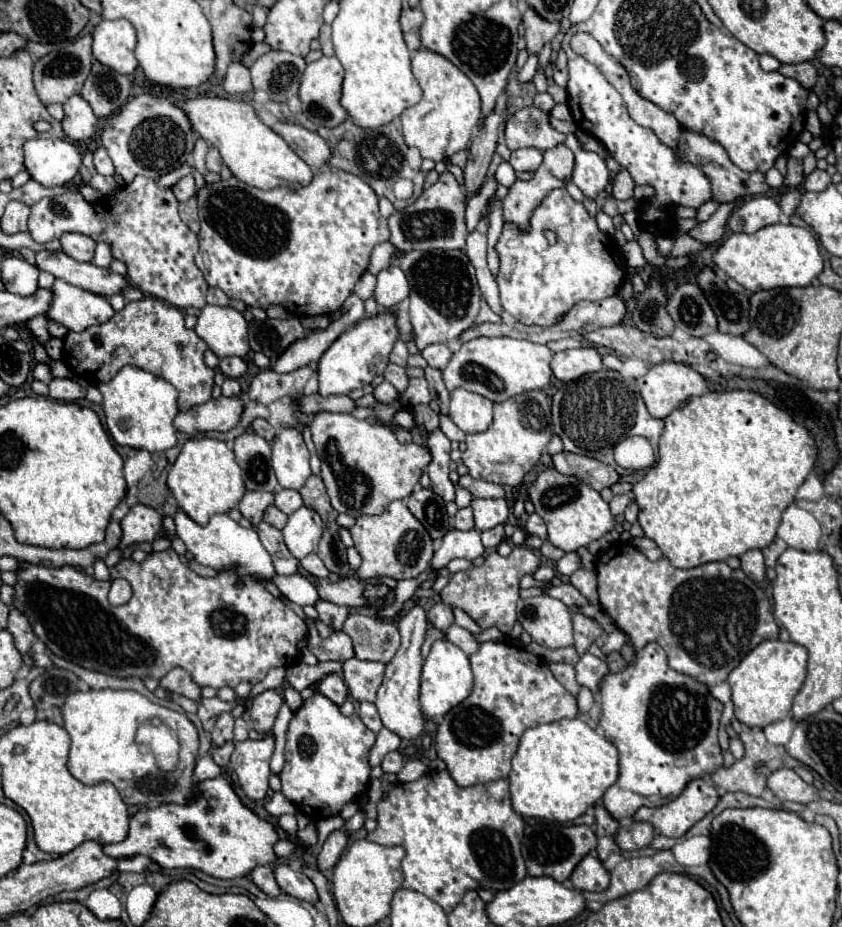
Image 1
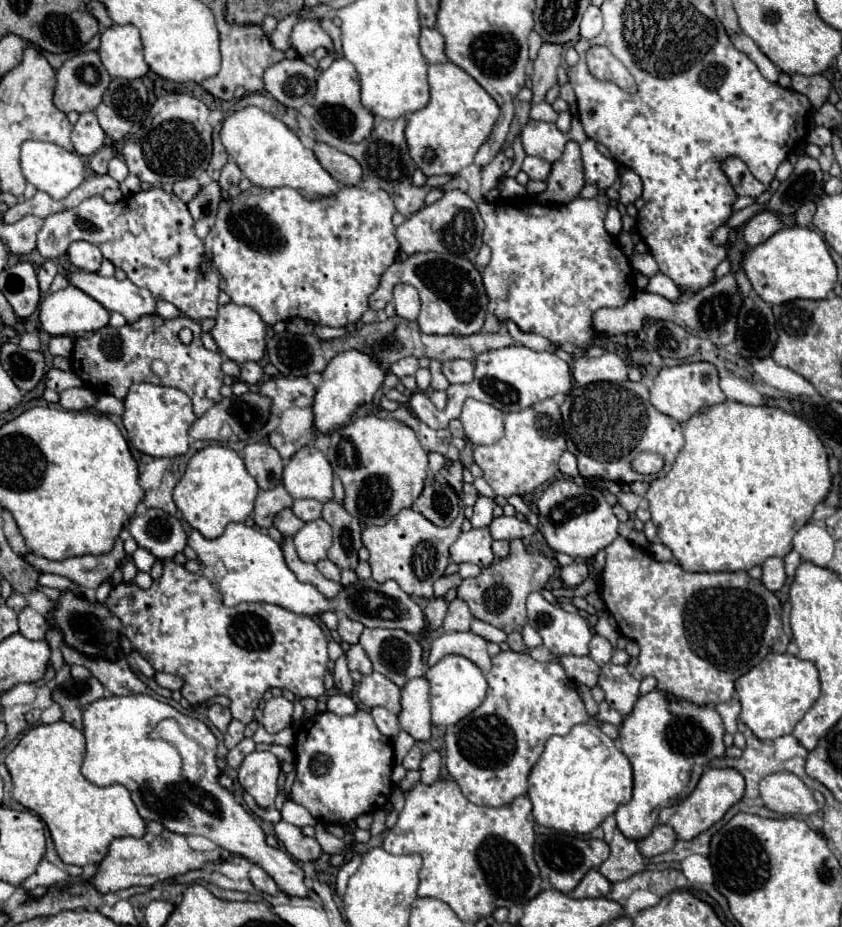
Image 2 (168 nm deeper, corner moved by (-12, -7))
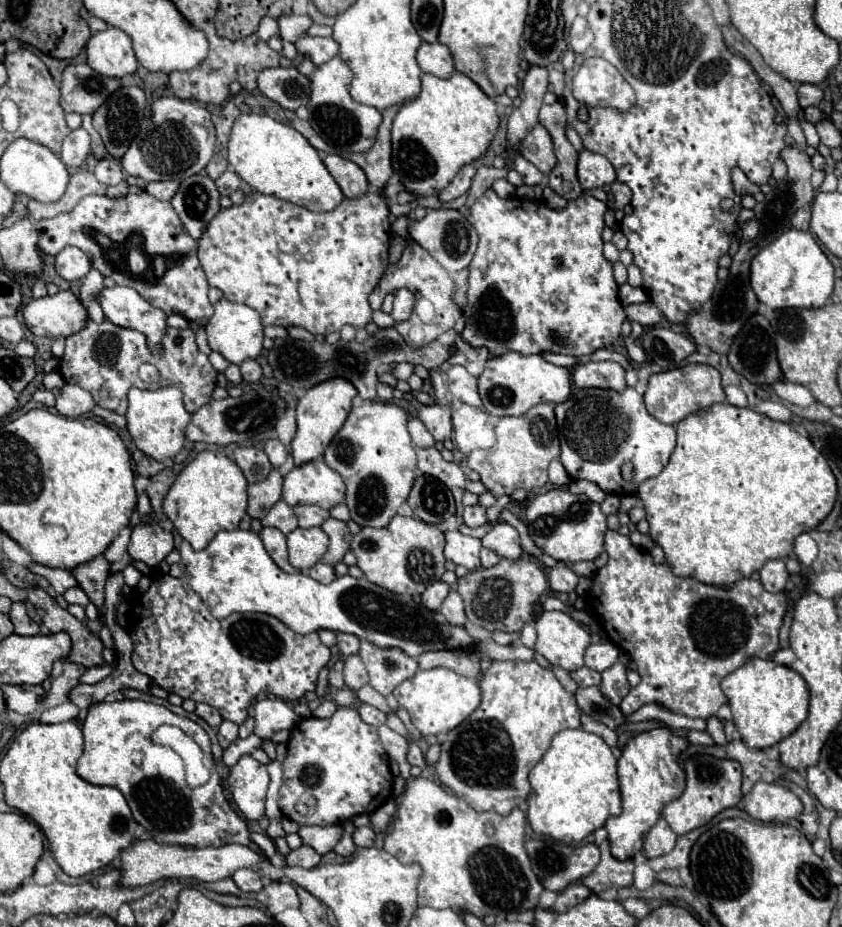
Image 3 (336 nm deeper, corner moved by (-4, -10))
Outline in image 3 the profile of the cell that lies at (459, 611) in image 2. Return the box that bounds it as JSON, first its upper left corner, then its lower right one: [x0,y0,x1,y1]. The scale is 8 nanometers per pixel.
[439,591,467,625]

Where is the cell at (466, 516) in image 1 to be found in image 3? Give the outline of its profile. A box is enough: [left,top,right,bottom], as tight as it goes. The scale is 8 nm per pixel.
[463,505,487,527]

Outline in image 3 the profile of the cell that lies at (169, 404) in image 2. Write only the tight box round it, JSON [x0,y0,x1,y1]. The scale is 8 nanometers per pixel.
[127,387,191,461]

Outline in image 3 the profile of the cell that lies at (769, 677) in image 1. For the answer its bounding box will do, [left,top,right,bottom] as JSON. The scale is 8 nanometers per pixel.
[721,659,809,749]

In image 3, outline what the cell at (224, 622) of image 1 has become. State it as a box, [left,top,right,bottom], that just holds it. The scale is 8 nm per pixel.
[131,575,331,725]

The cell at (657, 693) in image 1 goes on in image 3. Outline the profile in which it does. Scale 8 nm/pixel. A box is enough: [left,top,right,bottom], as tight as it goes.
[605,729,687,861]

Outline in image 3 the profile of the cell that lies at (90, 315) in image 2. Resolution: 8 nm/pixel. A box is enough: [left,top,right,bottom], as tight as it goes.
[21,291,87,337]

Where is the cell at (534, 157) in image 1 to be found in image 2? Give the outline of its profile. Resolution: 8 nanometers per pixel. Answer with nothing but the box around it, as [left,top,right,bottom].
[523,156,551,180]

